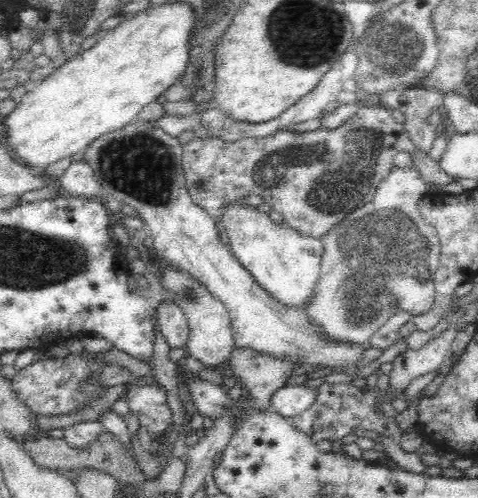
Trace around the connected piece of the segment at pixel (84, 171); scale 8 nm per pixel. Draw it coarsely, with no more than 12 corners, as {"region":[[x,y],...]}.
{"region":[[84,159],[60,177],[67,197],[103,200],[107,210],[122,203],[107,194]]}

